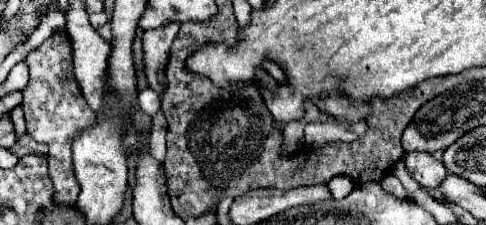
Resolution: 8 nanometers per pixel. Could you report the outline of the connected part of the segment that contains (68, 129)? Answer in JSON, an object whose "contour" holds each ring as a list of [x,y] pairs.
{"contour":[[[55,32],[39,48],[31,50],[23,62],[29,66],[29,84],[23,90],[21,102],[27,132],[37,142],[45,142],[49,146],[49,176],[55,186],[55,200],[61,204],[75,204],[79,196],[79,184],[73,176],[71,144],[73,136],[77,136],[81,128],[95,124],[95,112],[91,112],[87,106],[73,76],[73,48],[69,34]]]}

